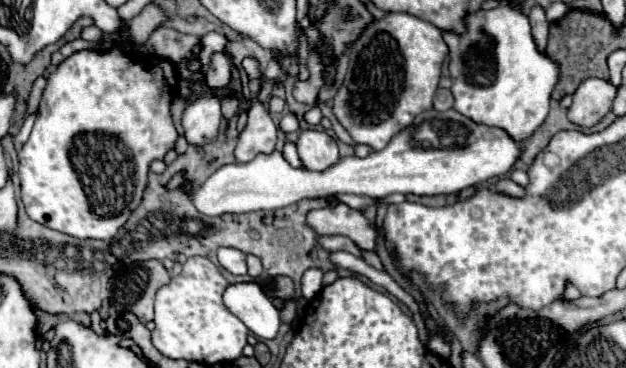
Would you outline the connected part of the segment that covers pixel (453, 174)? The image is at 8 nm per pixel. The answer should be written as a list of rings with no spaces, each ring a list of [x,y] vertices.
[[[454,108],[446,112],[428,110],[416,116],[412,126],[396,134],[384,150],[372,152],[366,158],[340,158],[324,172],[292,168],[280,152],[272,152],[270,156],[260,154],[246,164],[226,164],[194,192],[194,204],[206,216],[220,216],[228,212],[276,210],[302,198],[328,198],[334,194],[362,194],[370,198],[386,198],[396,192],[418,196],[456,194],[492,176],[506,174],[518,154],[520,144],[500,128],[474,124]]]

